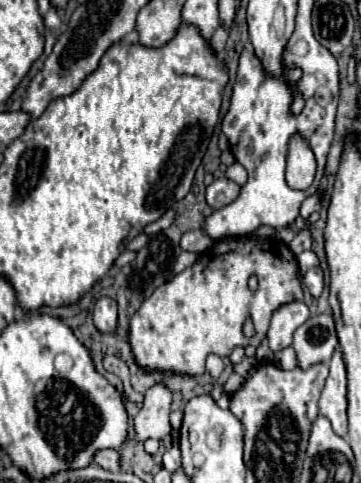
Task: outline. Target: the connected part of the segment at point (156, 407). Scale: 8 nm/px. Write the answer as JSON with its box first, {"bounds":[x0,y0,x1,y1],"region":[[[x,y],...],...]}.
{"bounds":[134,383,172,441],"region":[[[154,383],[146,395],[144,395],[144,405],[134,417],[134,429],[140,441],[146,439],[162,439],[170,435],[172,427],[168,421],[170,415],[170,403],[172,403],[172,391],[162,385]]]}

